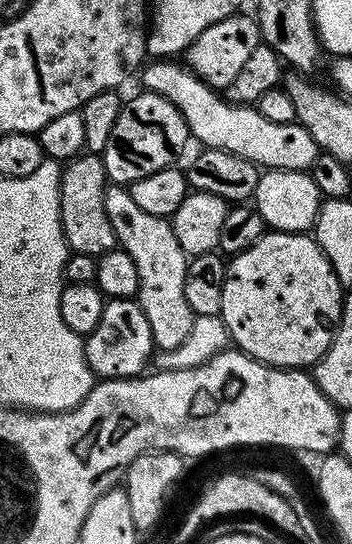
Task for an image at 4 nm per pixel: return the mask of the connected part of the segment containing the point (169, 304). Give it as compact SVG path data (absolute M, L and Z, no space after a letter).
M122 185L107 186L103 203L117 246L126 251L132 261L136 261L136 300L151 326L155 348L159 352L176 349L186 340L188 333L192 333L195 315L192 309L188 309L188 301L184 298L184 273L188 256L184 249L180 249L180 241L176 241L170 219L140 209L140 205L132 201L129 190Z

